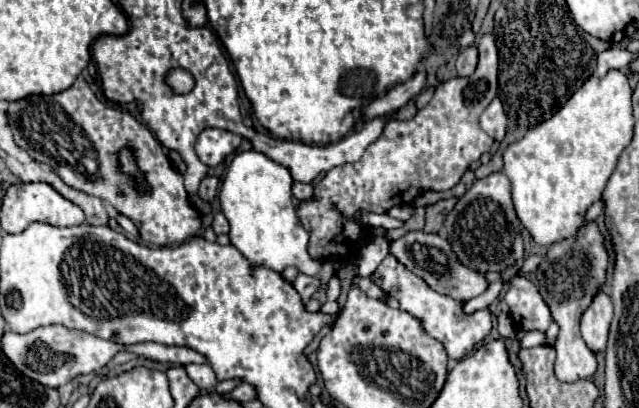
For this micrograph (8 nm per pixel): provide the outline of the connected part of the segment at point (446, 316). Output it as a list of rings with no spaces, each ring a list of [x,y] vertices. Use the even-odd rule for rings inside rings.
[[[391,253],[375,269],[371,279],[381,289],[385,289],[391,297],[399,299],[401,309],[407,311],[409,315],[417,317],[421,321],[421,327],[425,329],[425,333],[429,333],[433,339],[437,339],[445,345],[445,351],[447,351],[449,359],[457,361],[457,359],[467,357],[475,349],[475,345],[491,333],[493,323],[491,323],[489,307],[467,315],[463,311],[465,301],[455,301],[453,297],[447,297],[447,295],[441,295],[441,293],[433,291],[429,285],[425,285],[425,281],[421,281],[421,277],[417,277],[415,273],[409,273],[409,269],[405,269],[405,265],[401,265]]]

